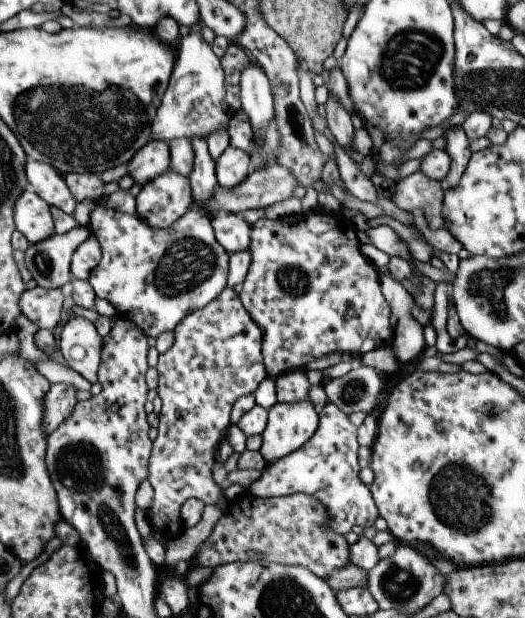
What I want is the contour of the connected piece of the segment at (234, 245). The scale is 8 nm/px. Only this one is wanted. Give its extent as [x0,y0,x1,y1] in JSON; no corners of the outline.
[210,214,250,255]

